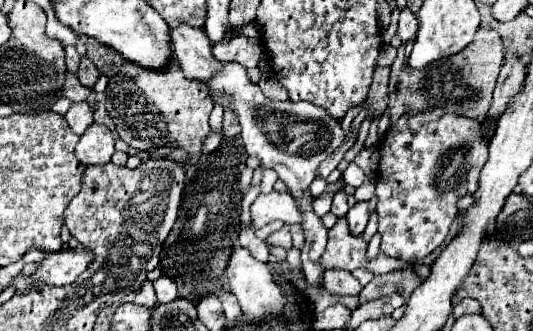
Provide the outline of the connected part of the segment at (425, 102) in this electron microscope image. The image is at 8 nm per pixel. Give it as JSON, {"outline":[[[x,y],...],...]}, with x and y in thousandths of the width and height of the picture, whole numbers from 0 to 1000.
{"outline":[[[902,85],[891,103],[891,121],[865,151],[865,163],[850,163],[850,175],[827,175],[809,187],[809,199],[779,211],[764,193],[760,151],[749,145],[749,163],[734,199],[730,230],[730,356],[741,375],[752,350],[782,350],[812,332],[835,332],[857,350],[906,356],[921,314],[921,284],[929,266],[929,242],[936,230],[944,193],[944,139],[940,115],[929,91]]]}

